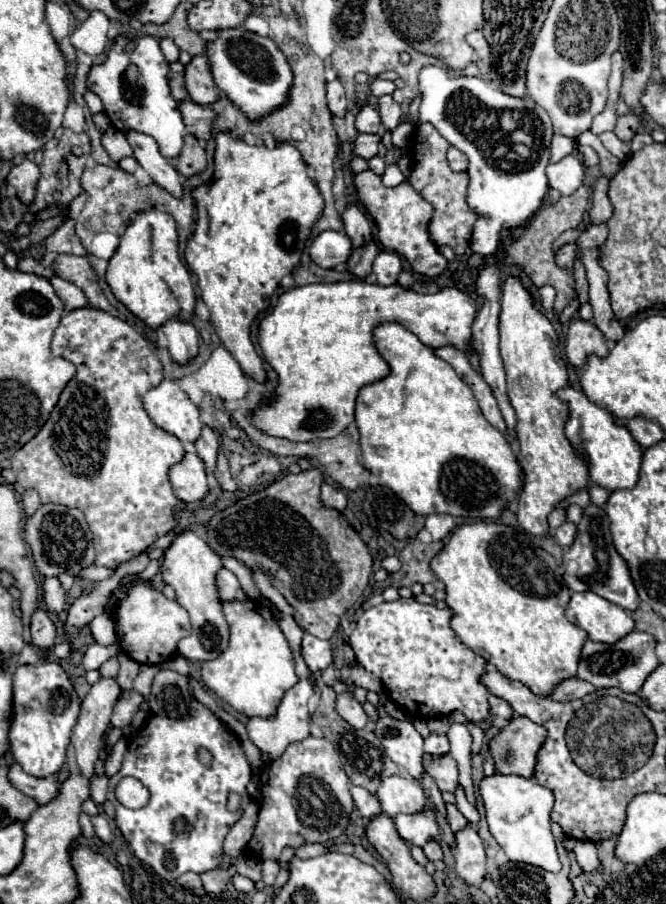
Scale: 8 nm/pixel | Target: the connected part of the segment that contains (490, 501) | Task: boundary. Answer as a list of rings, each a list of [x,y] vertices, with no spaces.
[[[383,323],[379,325],[375,331],[373,331],[373,337],[375,337],[375,343],[377,343],[377,349],[379,353],[383,355],[383,359],[389,363],[391,367],[391,373],[389,377],[377,381],[377,383],[371,383],[371,385],[365,385],[361,391],[359,391],[359,397],[357,397],[357,409],[355,409],[355,421],[357,421],[357,427],[359,427],[359,433],[361,433],[361,451],[363,451],[363,467],[369,469],[371,473],[379,475],[381,483],[385,487],[389,487],[395,495],[399,495],[413,513],[417,515],[431,515],[431,513],[447,513],[451,517],[465,517],[465,519],[497,519],[501,515],[503,509],[507,509],[515,499],[517,495],[521,493],[523,489],[523,469],[507,441],[507,437],[495,429],[493,425],[489,425],[477,405],[477,399],[471,391],[471,387],[455,373],[455,369],[443,361],[441,357],[435,355],[435,351],[427,345],[423,345],[409,329],[405,329],[403,325],[399,323]]]

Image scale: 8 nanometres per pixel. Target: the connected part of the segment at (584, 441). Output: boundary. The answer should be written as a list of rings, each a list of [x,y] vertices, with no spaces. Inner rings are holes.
[[[567,387],[567,389],[557,391],[557,397],[569,403],[571,419],[565,425],[565,433],[571,441],[571,445],[575,447],[575,451],[579,455],[589,457],[589,477],[591,477],[591,481],[595,481],[599,487],[605,487],[609,491],[633,489],[637,485],[637,479],[639,479],[643,449],[633,439],[629,429],[625,425],[619,425],[617,417],[613,413],[609,413],[607,409],[589,401],[583,391]]]

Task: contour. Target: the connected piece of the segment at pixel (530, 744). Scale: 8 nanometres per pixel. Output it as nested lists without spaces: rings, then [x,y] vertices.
[[[513,717],[513,721],[491,741],[491,755],[497,771],[501,775],[531,779],[537,751],[545,737],[547,731],[543,725],[537,725],[527,717]]]

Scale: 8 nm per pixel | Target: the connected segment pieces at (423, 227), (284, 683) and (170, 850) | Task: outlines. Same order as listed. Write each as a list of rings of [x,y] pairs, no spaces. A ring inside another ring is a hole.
[[[363,171],[355,177],[355,189],[359,201],[365,205],[365,209],[377,223],[379,243],[385,251],[403,255],[413,267],[413,271],[419,275],[435,277],[445,271],[447,259],[439,253],[437,245],[429,237],[429,221],[433,215],[433,207],[407,181],[397,187],[385,187],[381,183],[381,177],[377,177],[373,171]]]
[[[223,601],[223,613],[231,627],[229,647],[221,653],[221,657],[205,661],[201,665],[201,679],[209,691],[229,703],[237,713],[249,719],[271,717],[281,703],[285,691],[289,691],[297,683],[291,647],[273,613],[259,601]]]
[[[195,699],[191,701],[191,707],[193,717],[187,719],[149,717],[147,723],[131,735],[121,771],[109,777],[107,799],[117,809],[117,827],[129,841],[131,851],[167,881],[173,881],[187,871],[205,873],[221,867],[223,841],[229,829],[239,821],[243,807],[251,801],[245,789],[251,779],[251,765],[239,739]],[[199,747],[211,751],[213,761],[209,767],[199,761]],[[123,777],[135,777],[149,789],[151,799],[145,807],[133,811],[115,799],[115,787]],[[231,791],[241,797],[241,807],[237,811],[227,809]]]

